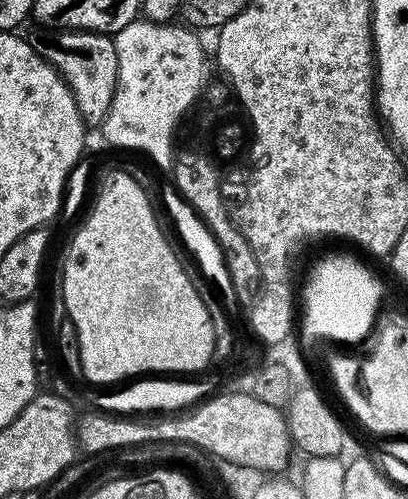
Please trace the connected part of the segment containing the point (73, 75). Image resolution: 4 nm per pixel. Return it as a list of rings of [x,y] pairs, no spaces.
[[[32,26],[25,38],[30,47],[67,82],[84,124],[102,124],[117,89],[117,49],[114,38],[96,31],[69,31]]]

